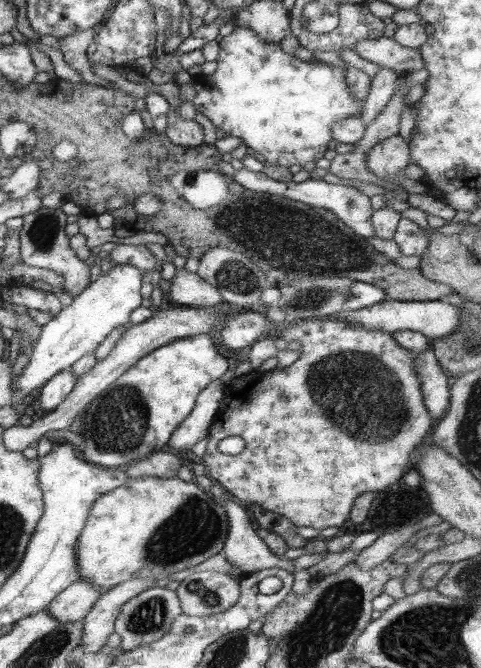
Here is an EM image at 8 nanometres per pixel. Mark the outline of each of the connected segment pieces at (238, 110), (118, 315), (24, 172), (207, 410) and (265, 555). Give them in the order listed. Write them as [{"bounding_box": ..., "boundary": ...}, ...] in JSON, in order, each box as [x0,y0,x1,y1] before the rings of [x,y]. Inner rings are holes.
[{"bounding_box":[178,27,363,167],"boundary":[[[236,27],[231,34],[227,36],[219,37],[219,56],[215,60],[218,63],[218,69],[212,76],[201,76],[195,78],[194,82],[185,84],[178,83],[178,97],[182,102],[192,102],[196,112],[201,112],[212,121],[212,124],[220,130],[226,132],[226,136],[237,136],[242,138],[242,144],[245,144],[249,151],[258,157],[266,160],[267,164],[289,167],[293,164],[299,164],[304,166],[306,162],[317,161],[319,158],[324,157],[324,153],[328,149],[328,142],[332,140],[332,126],[334,122],[340,122],[344,118],[354,118],[360,115],[362,110],[363,101],[356,99],[350,91],[350,87],[346,84],[346,78],[344,77],[345,71],[342,68],[336,68],[336,66],[329,66],[323,61],[319,62],[306,62],[298,59],[294,55],[288,54],[282,50],[280,43],[274,41],[264,41],[264,39],[258,37],[254,29],[250,27]]]},{"bounding_box":[12,264,142,396],"boundary":[[[120,264],[102,274],[98,280],[91,282],[84,288],[68,307],[64,307],[55,318],[41,328],[40,335],[30,352],[28,364],[22,368],[22,372],[12,379],[12,393],[20,390],[22,394],[30,396],[34,388],[44,386],[54,375],[70,369],[80,357],[86,353],[94,352],[99,343],[116,327],[124,325],[129,327],[132,312],[142,304],[140,287],[142,274],[138,268],[132,265]]]},{"bounding_box":[1,157,40,199],"boundary":[[[26,157],[22,164],[15,168],[15,171],[6,178],[1,186],[8,199],[24,198],[32,189],[36,189],[40,178],[40,165],[38,159]]]},{"bounding_box":[167,379,226,452],"boundary":[[[221,379],[212,381],[198,393],[195,408],[172,432],[167,448],[177,452],[189,448],[209,435],[210,425],[215,421],[222,400],[226,397],[225,384]]]},{"bounding_box":[221,495,292,576],"boundary":[[[234,495],[221,500],[227,514],[229,529],[222,553],[224,557],[240,567],[245,576],[267,568],[290,569],[292,559],[274,555],[270,548],[258,536],[256,528],[250,522],[248,510],[234,502]]]}]

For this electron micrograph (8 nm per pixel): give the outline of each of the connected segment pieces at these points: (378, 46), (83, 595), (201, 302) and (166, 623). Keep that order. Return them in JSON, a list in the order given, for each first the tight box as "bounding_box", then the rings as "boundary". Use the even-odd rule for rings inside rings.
[{"bounding_box":[352,37,424,77],"boundary":[[[392,37],[362,39],[352,48],[359,56],[383,68],[394,70],[399,77],[403,74],[424,69],[424,59],[416,48],[406,48]]]},{"bounding_box":[46,579,99,623],"boundary":[[[78,579],[57,594],[46,609],[54,619],[62,623],[80,621],[90,612],[99,597],[96,587],[88,579]]]},{"bounding_box":[167,269,224,308],"boundary":[[[185,269],[176,270],[170,284],[172,286],[167,297],[168,303],[200,308],[224,304],[224,298],[218,288],[211,286],[194,272],[187,272]]]},{"bounding_box":[114,583,182,651],"boundary":[[[164,583],[161,587],[149,588],[126,601],[117,616],[114,632],[120,635],[122,650],[130,651],[160,639],[170,631],[172,621],[182,613],[182,604],[176,591],[167,589]]]}]

